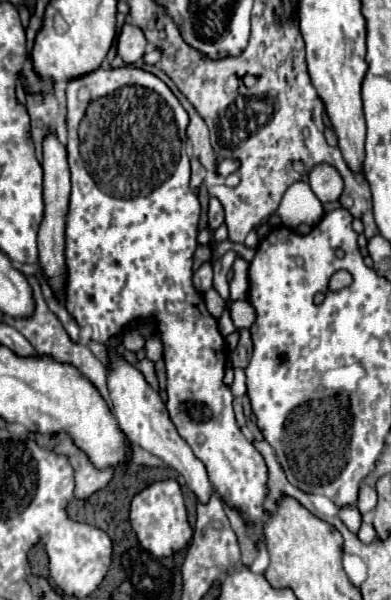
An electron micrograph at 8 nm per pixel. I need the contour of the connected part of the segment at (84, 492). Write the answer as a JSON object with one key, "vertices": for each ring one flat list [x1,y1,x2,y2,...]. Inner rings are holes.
{"vertices":[[67,435,59,437,59,447,55,449,55,453,67,457,67,461,73,467,75,497,77,499,89,499,93,493,107,487,107,483,113,477,113,469,103,469,103,471,95,469,91,465,91,461,87,459,87,455,83,451,79,451]]}

